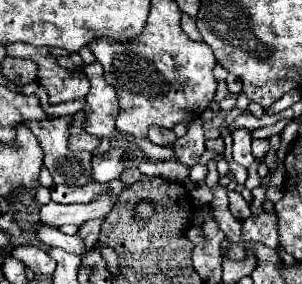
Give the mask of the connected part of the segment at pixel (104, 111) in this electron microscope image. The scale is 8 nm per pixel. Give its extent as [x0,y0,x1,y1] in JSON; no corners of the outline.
[85,63,119,139]

